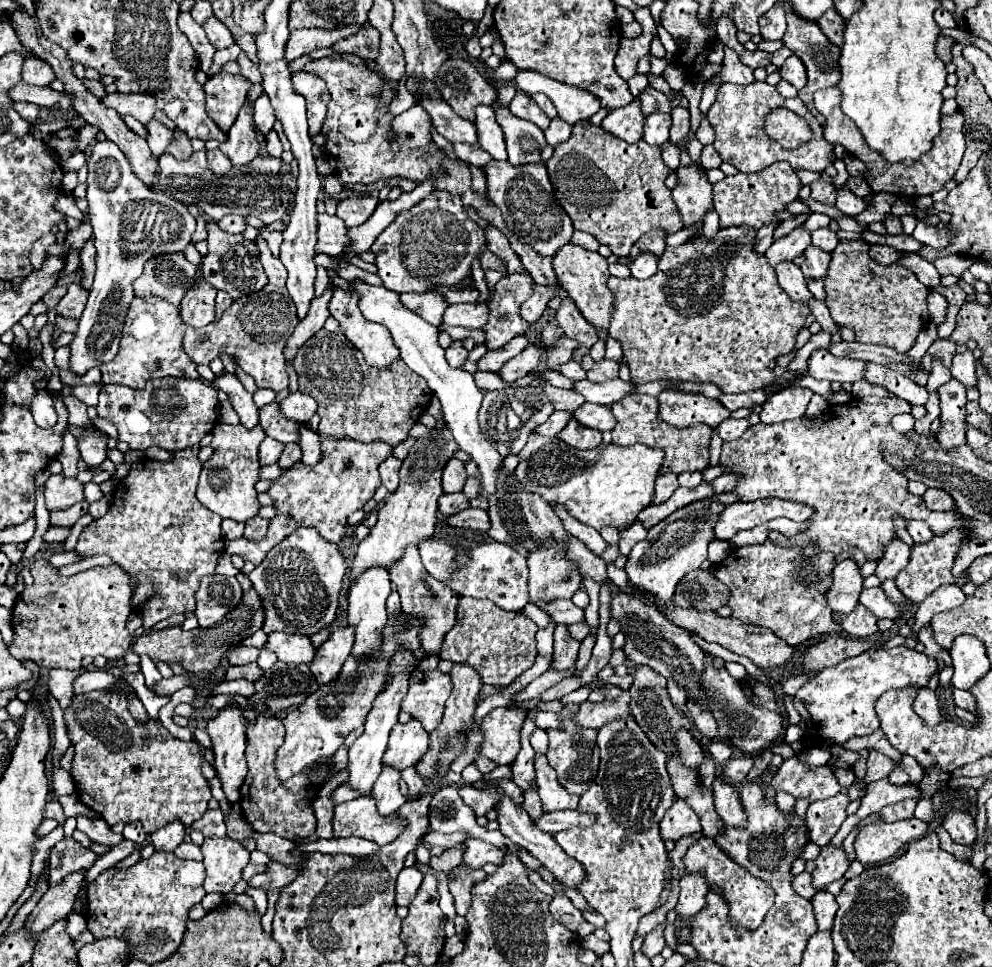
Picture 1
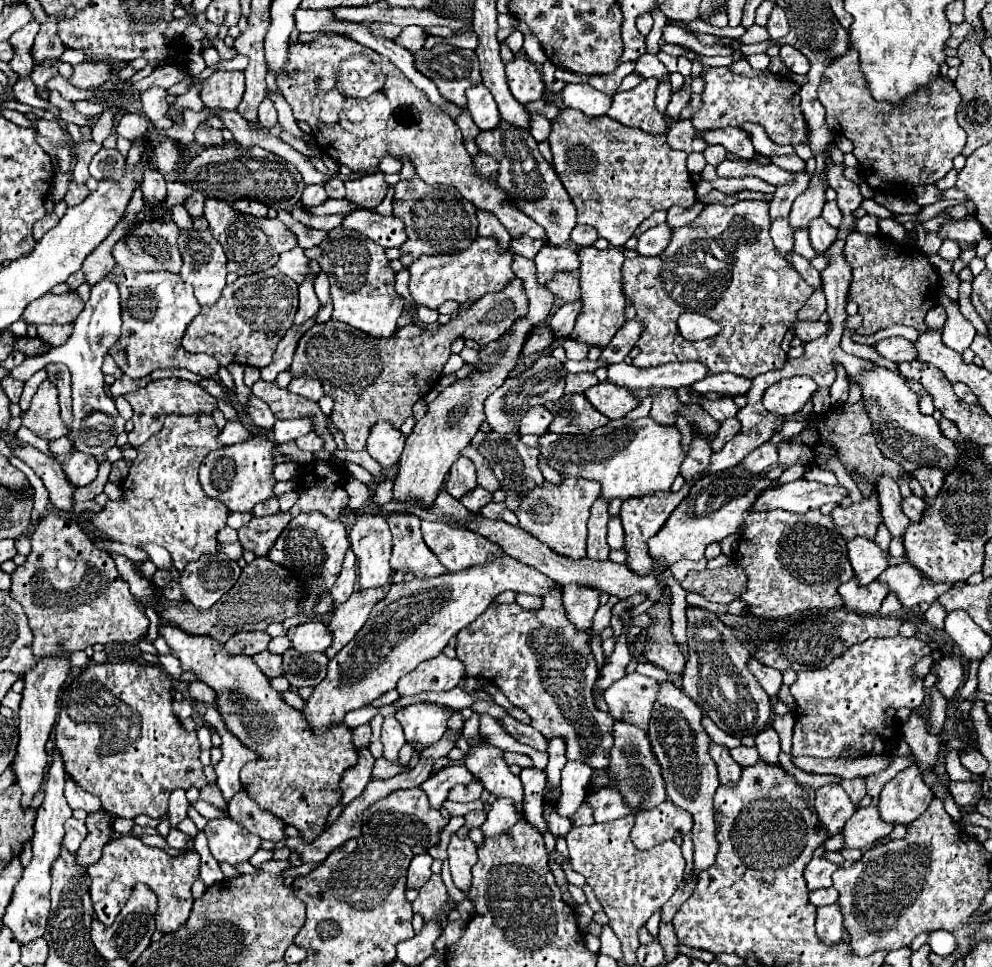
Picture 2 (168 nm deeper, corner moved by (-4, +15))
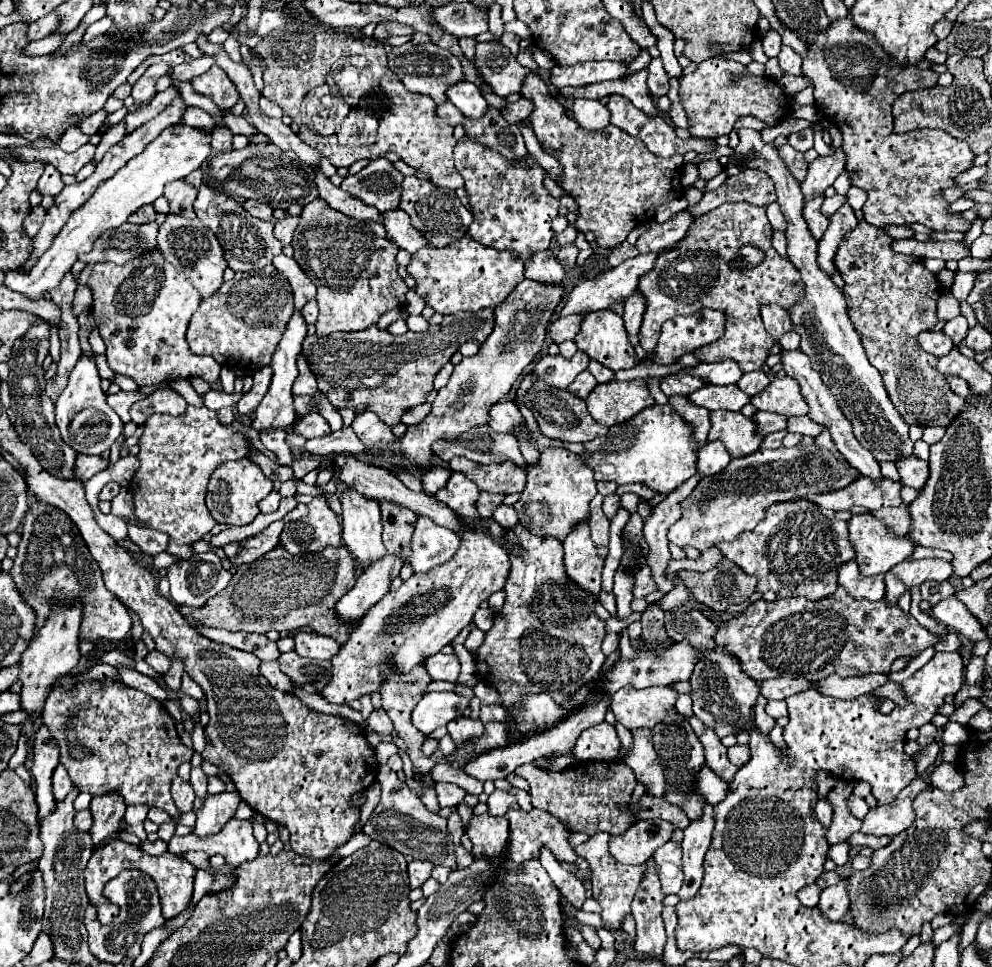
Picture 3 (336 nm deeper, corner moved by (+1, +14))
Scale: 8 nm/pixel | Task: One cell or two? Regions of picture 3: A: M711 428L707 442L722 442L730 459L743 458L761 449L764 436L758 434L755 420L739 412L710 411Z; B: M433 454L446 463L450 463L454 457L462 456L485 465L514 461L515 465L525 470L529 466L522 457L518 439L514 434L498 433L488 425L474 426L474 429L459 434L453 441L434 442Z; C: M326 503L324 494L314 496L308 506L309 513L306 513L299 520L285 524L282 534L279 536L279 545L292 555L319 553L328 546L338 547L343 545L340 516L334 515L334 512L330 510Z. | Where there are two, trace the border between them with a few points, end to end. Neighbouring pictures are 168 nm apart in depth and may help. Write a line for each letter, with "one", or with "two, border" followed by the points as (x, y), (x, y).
A: one
B: one
C: one

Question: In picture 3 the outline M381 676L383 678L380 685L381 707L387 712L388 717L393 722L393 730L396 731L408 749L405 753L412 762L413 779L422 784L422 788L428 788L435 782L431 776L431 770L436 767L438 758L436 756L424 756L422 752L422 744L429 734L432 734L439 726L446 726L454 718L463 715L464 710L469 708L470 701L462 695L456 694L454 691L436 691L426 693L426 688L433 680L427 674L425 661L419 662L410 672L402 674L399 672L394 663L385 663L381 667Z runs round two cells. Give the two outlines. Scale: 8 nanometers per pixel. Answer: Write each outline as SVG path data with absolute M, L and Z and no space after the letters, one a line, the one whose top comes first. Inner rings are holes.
M388 661L388 663L385 663L385 665L381 667L381 676L383 678L382 685L380 685L379 689L382 699L381 707L387 712L388 717L391 718L393 730L396 731L397 736L406 742L405 744L408 749L405 753L412 762L413 779L416 782L420 782L422 788L428 788L428 786L432 786L435 783L431 776L431 770L436 767L436 762L439 760L433 755L430 757L424 756L422 744L424 744L424 740L426 740L427 736L420 733L418 728L415 728L411 722L411 715L416 705L418 705L418 702L427 694L426 688L428 688L428 684L433 680L430 678L430 675L427 674L425 661L419 662L419 664L414 666L407 674L399 672L397 667L394 666L394 663Z
M454 691L430 692L423 696L412 711L411 722L428 737L439 726L446 726L454 718L463 715L469 704L468 698Z

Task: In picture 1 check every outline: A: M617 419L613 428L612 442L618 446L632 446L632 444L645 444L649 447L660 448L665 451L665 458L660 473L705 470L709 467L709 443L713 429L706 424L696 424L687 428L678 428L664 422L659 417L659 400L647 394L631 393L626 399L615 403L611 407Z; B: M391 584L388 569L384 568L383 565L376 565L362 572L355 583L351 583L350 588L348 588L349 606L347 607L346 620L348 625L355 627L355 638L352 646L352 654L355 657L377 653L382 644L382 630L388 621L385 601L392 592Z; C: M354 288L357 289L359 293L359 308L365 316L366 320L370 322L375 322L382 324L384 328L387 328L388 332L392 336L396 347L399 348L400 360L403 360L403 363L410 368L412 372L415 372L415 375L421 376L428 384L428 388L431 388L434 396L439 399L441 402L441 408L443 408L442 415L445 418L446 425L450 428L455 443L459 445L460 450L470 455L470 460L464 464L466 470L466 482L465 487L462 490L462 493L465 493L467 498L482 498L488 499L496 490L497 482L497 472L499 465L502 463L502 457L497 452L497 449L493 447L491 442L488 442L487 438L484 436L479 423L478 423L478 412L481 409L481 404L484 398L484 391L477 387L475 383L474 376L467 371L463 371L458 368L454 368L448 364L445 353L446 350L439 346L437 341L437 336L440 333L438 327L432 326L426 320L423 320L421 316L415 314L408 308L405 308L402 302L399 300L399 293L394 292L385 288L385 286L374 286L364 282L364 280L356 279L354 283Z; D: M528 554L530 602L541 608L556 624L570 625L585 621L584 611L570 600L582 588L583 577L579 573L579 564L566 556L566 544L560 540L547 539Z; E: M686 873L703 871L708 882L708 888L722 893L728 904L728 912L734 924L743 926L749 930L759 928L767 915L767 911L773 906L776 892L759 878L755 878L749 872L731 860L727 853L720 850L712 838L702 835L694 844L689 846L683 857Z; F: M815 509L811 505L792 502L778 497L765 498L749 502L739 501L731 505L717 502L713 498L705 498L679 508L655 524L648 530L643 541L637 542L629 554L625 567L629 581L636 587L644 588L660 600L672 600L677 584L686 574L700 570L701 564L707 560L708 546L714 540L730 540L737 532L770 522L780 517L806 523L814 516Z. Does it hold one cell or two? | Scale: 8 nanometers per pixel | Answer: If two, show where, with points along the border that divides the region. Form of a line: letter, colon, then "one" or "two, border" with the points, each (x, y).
A: one
B: one
C: two, border (471, 459), (476, 463), (479, 471), (481, 495)
D: two, border (569, 599), (557, 598), (536, 600), (534, 602)
E: one
F: two, border (728, 505), (718, 516), (714, 524), (713, 530), (716, 539)

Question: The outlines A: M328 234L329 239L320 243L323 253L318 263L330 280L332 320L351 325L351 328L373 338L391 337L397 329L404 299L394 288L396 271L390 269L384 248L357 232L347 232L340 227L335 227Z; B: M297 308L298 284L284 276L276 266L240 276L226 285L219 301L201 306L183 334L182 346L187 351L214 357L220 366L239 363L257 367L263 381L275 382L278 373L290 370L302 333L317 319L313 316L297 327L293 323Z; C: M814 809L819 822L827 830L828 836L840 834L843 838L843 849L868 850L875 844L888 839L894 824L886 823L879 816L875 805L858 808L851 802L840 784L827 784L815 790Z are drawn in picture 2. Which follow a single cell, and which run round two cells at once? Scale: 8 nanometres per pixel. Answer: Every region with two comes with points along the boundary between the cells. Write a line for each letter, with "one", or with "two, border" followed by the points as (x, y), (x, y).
A: one
B: two, border (294, 324), (278, 340), (270, 362), (259, 369)
C: two, border (857, 807), (842, 826), (839, 831), (840, 833)

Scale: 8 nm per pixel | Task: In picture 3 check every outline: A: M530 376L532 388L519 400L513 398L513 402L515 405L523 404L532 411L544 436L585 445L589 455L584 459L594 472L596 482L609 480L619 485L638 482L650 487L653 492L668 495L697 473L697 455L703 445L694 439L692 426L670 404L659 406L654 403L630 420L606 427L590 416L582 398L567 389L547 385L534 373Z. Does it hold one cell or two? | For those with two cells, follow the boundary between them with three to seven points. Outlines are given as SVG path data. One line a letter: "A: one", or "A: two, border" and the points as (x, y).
A: two, border (609, 427), (605, 434), (597, 436), (585, 444)

